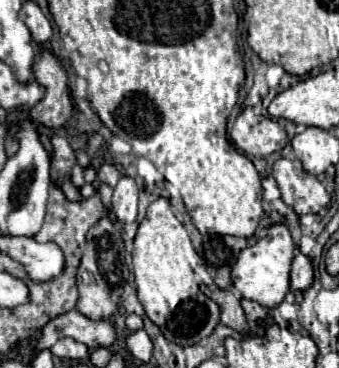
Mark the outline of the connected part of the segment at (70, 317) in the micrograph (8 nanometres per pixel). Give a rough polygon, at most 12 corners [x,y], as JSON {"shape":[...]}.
{"shape":[[71,309],[43,327],[37,349],[61,337],[89,349],[111,347],[117,331],[107,319],[93,321]]}

